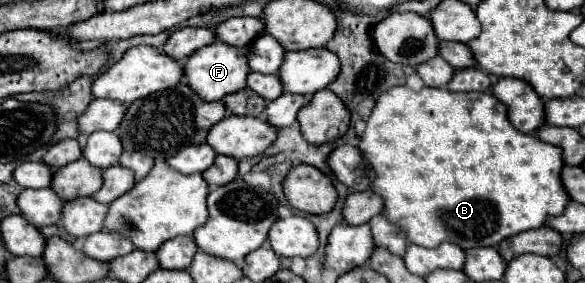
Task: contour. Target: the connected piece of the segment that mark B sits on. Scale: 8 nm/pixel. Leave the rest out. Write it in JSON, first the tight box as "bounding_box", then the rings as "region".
{"bounding_box":[359,87,569,249],"region":[[[391,87],[391,91],[385,91],[379,95],[369,119],[367,119],[367,129],[363,135],[359,135],[359,151],[363,155],[363,161],[367,163],[367,171],[375,173],[375,179],[371,181],[371,191],[377,193],[385,205],[383,205],[383,215],[387,217],[389,223],[395,223],[401,227],[411,243],[423,245],[423,247],[435,247],[443,241],[455,243],[459,247],[471,249],[471,247],[497,247],[503,239],[527,231],[527,229],[537,229],[545,225],[545,219],[549,215],[559,215],[563,213],[569,197],[561,185],[561,149],[549,143],[539,141],[533,135],[519,133],[507,119],[507,107],[497,101],[491,93],[451,93],[447,89],[431,89],[423,87],[421,91],[413,91],[409,87]]]}

